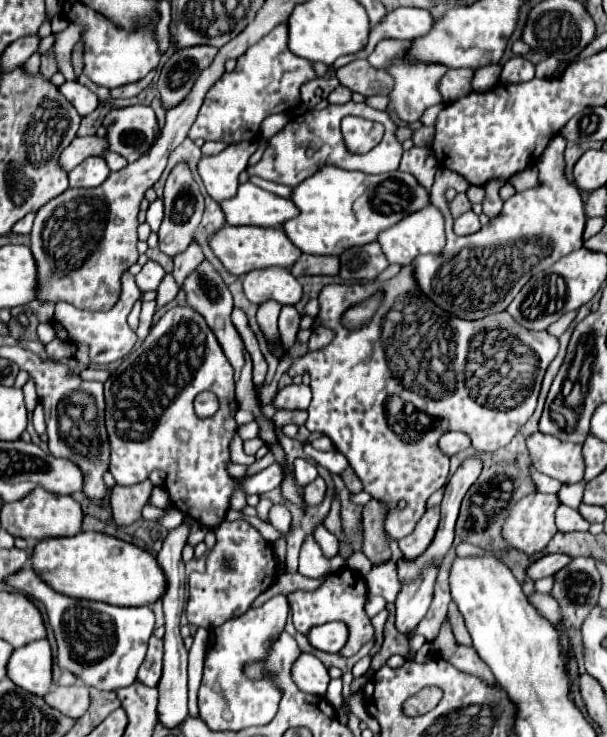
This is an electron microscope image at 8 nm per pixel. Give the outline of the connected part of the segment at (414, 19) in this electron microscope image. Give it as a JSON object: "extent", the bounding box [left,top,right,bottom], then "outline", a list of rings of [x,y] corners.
{"extent":[347,8,433,64],"outline":[[[397,8],[397,10],[389,12],[379,24],[375,24],[371,28],[367,46],[363,50],[359,50],[357,54],[349,54],[347,64],[357,60],[357,58],[367,58],[381,40],[387,40],[387,38],[415,40],[417,36],[427,34],[431,30],[431,26],[433,26],[433,16],[427,10],[421,10],[421,8]]]}

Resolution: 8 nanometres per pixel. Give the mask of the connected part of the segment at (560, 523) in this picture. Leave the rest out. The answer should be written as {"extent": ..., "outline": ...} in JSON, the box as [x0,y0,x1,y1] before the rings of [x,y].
{"extent":[555,506,589,532],"outline":[[[559,506],[555,512],[555,524],[559,532],[575,532],[575,530],[589,530],[589,522],[573,508]]]}

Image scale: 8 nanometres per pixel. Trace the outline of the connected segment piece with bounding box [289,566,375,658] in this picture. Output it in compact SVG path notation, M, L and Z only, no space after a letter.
M341 568L323 580L323 584L313 592L293 592L289 594L289 606L295 614L295 620L343 620L349 628L349 638L339 656L353 656L363 644L373 638L373 626L369 616L365 614L365 600L367 600L367 586L359 572L351 568Z

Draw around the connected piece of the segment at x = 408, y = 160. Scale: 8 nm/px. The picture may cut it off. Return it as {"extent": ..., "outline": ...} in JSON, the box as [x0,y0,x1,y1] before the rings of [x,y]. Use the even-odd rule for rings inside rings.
{"extent":[399,146,437,188],"outline":[[[413,146],[411,150],[403,152],[403,160],[401,160],[399,170],[413,174],[423,184],[423,188],[431,188],[433,176],[437,172],[437,162],[435,162],[429,148],[415,148]]]}

